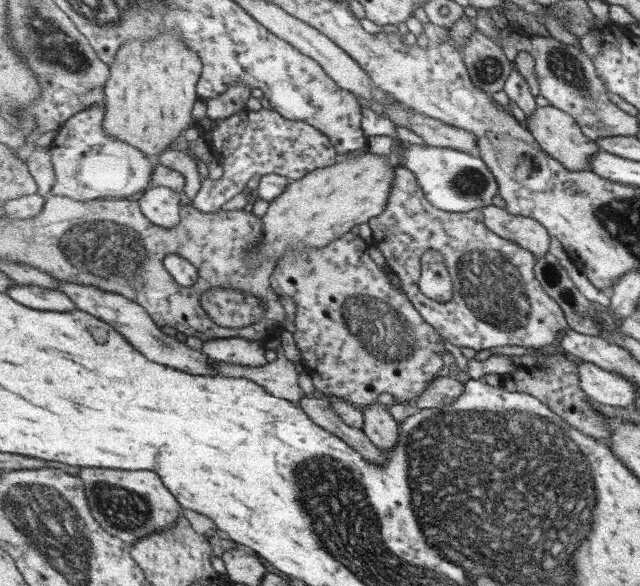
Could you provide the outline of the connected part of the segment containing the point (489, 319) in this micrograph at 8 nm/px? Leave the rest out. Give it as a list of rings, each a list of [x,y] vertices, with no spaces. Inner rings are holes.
[[[398,166],[396,182],[393,184],[393,192],[390,193],[385,212],[371,218],[368,226],[372,230],[372,239],[376,242],[377,248],[387,260],[388,268],[400,277],[401,287],[407,297],[421,311],[426,322],[436,328],[442,338],[452,345],[460,348],[471,347],[476,351],[503,346],[523,346],[536,350],[554,344],[556,338],[562,334],[562,330],[570,328],[561,303],[552,298],[537,279],[535,270],[537,256],[533,252],[526,250],[517,242],[492,232],[486,226],[483,209],[462,213],[448,212],[434,206],[421,187],[421,183],[417,181],[417,175],[409,168]],[[432,249],[444,253],[446,264],[453,276],[455,293],[449,302],[438,302],[426,296],[419,287],[421,258]]]

